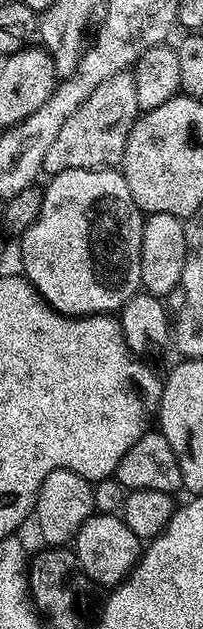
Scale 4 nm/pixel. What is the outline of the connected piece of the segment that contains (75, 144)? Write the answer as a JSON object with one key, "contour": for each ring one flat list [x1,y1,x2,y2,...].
{"contour":[[130,70,101,81,101,85,97,85,97,89,93,89,93,93,89,93,89,97,81,101,77,113,73,113,73,117,69,117,69,121,61,125,53,145,49,145,49,153,45,153,42,174,54,177,69,169,97,171,118,168,125,157,129,133,140,114,137,85]]}

